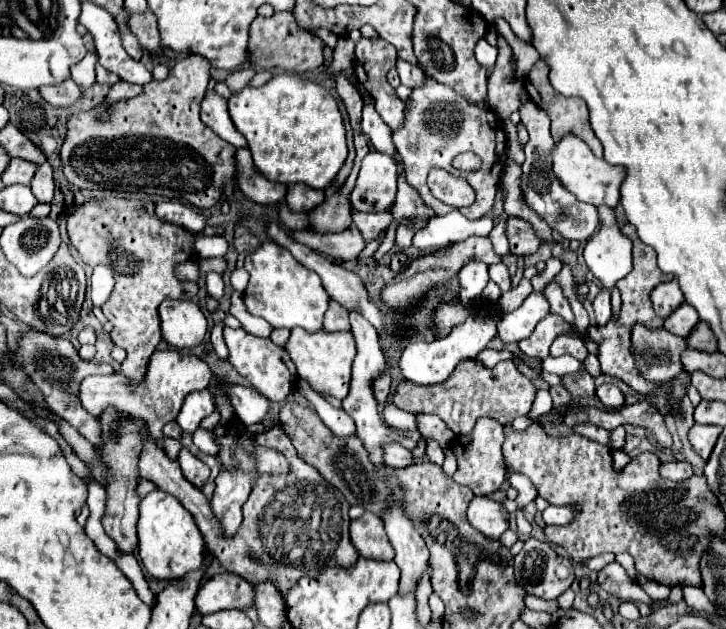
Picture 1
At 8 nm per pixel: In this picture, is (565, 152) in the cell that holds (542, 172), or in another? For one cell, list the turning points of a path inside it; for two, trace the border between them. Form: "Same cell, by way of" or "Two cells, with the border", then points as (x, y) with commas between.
Two cells, with the border (555, 142), (552, 153), (553, 172), (557, 175), (557, 180), (560, 180), (561, 184), (569, 192), (573, 193), (573, 196), (576, 196)

